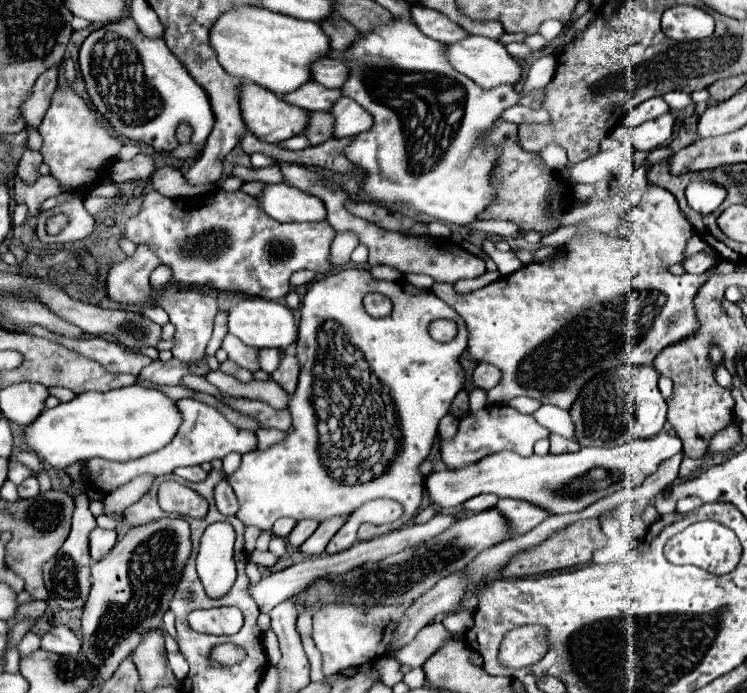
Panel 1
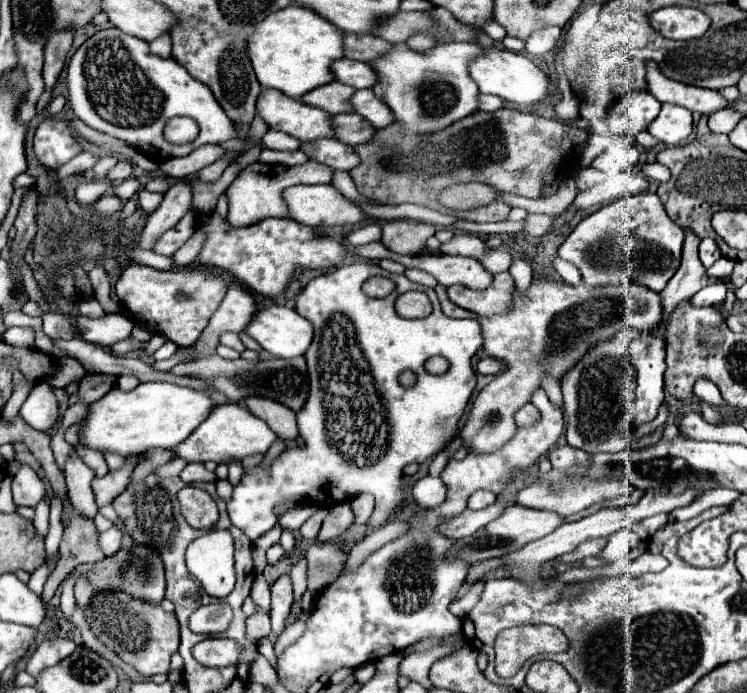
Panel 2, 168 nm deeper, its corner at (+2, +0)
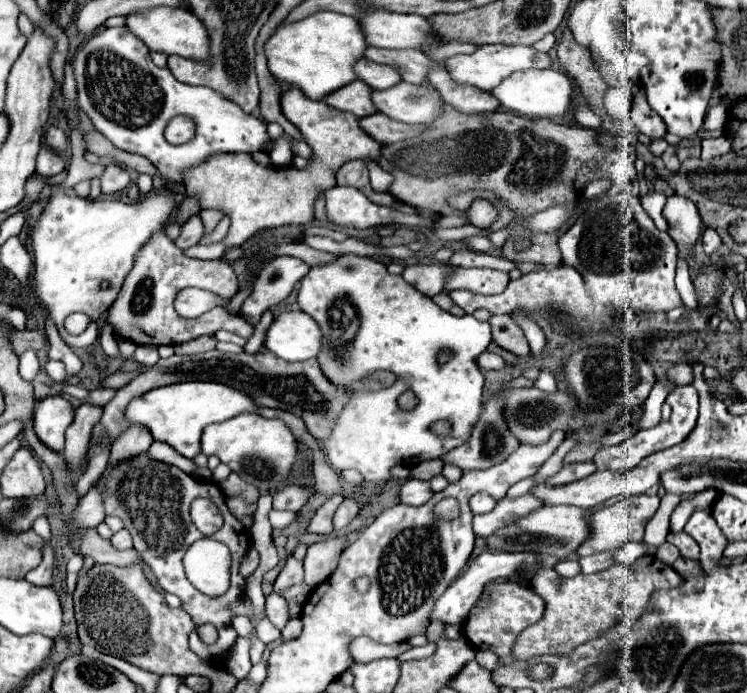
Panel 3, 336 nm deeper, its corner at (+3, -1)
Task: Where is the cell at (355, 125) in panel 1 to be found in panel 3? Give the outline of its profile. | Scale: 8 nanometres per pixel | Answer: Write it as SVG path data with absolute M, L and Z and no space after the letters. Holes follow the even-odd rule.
M399 82L385 90L375 90L371 100L377 112L405 124L427 124L437 118L443 106L443 100L435 90L413 86L409 82ZM413 94L419 94L417 102L409 102L409 96Z

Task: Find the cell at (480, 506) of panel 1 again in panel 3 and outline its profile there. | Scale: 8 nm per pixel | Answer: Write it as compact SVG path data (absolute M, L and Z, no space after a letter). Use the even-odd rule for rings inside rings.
M475 494L471 498L471 510L473 510L473 514L485 514L485 512L493 510L493 506L495 506L495 500L489 494Z

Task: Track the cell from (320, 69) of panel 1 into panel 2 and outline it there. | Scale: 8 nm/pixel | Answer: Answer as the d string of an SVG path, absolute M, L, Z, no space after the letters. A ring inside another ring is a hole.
M338 59L332 65L336 81L346 83L354 89L370 89L376 81L378 75L374 73L374 67L370 63L362 63L362 61L352 61L352 59Z

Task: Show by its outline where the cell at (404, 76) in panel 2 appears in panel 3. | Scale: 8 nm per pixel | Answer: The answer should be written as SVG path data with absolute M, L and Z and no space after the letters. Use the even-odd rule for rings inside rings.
M485 44L479 46L473 54L457 54L447 60L443 60L445 70L449 72L451 80L457 84L469 84L469 86L497 86L501 82L501 76L509 76L517 70L529 70L529 68L547 68L551 66L549 54L537 52L531 46L503 46L503 44Z

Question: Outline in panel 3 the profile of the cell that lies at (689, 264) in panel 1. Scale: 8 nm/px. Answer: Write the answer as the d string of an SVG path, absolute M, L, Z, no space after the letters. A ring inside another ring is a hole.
M705 230L703 232L703 250L705 250L705 254L707 256L713 256L717 250L721 248L721 238L719 238L719 234L715 232L715 230Z

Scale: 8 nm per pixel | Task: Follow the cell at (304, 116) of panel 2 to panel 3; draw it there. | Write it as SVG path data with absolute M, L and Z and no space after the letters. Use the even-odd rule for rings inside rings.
M295 88L283 90L281 112L291 124L299 128L299 132L303 134L303 140L313 150L313 158L303 169L297 169L294 166L267 168L257 164L249 154L235 152L235 154L213 154L213 158L209 158L207 162L201 162L189 168L183 174L187 196L199 196L201 208L215 208L225 212L231 218L231 226L227 236L221 242L201 246L201 248L191 246L183 250L187 258L217 260L223 256L225 248L241 246L259 230L289 226L289 224L297 224L297 226L311 224L315 220L313 206L319 192L335 186L337 182L335 174L345 162L351 162L357 158L371 158L371 160L379 158L382 144L373 142L373 138L369 138L357 126L357 118L349 112L341 112L323 102L305 98L305 94L301 94L301 90L295 90Z

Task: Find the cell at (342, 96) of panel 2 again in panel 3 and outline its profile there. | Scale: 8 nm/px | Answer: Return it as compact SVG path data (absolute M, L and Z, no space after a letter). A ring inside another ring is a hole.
M353 80L347 86L327 94L323 98L323 102L337 108L337 110L357 114L357 118L363 118L363 116L371 116L377 112L373 102L369 100L369 94L371 94L371 88L365 86L365 82Z

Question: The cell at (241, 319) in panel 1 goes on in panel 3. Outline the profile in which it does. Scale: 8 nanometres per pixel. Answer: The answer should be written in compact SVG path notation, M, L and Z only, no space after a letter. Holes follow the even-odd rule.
M301 310L283 312L267 328L265 348L287 362L309 360L321 350L321 330L317 322Z

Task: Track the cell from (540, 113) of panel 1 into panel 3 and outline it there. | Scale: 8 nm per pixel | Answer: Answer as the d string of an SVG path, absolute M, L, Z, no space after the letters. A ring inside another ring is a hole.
M431 68L427 78L441 92L443 100L461 112L475 114L475 112L493 112L499 108L499 102L497 98L493 98L493 94L479 88L457 86L449 82L449 76L445 74L443 68Z

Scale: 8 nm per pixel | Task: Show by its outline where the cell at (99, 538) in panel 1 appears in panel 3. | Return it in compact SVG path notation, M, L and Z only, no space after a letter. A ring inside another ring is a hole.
M123 528L123 530L119 530L119 532L115 532L113 536L111 536L111 544L117 548L117 550L127 550L127 548L131 548L131 536L129 536L129 532Z

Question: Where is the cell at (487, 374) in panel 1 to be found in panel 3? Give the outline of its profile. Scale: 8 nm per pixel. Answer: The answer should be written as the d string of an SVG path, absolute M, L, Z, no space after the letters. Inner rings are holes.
M483 352L479 358L477 358L477 364L481 370L501 370L505 366L503 358L497 356L497 354L491 354L491 352Z

